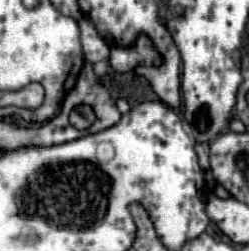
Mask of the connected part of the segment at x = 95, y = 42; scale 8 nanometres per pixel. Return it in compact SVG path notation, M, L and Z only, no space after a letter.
M81 18L81 20L79 20L79 28L81 28L81 44L83 44L85 62L95 64L95 62L107 58L107 56L109 56L109 46L107 46L105 40L97 34L95 26L93 26L87 18Z

